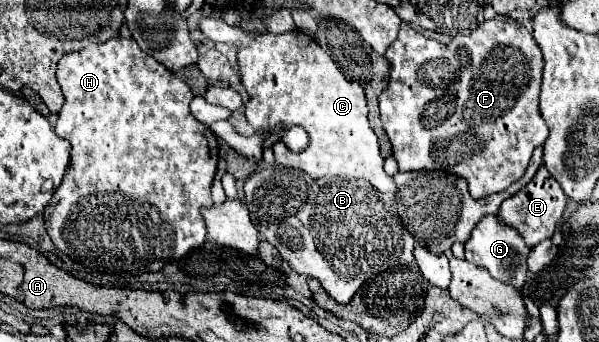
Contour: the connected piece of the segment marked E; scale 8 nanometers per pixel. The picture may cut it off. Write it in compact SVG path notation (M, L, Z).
M540 167L534 179L520 193L502 201L496 217L504 225L510 225L512 229L516 229L528 247L536 247L540 241L552 237L558 221L562 219L566 203L568 199L566 195L562 195L562 187L558 187L558 181L544 167Z

